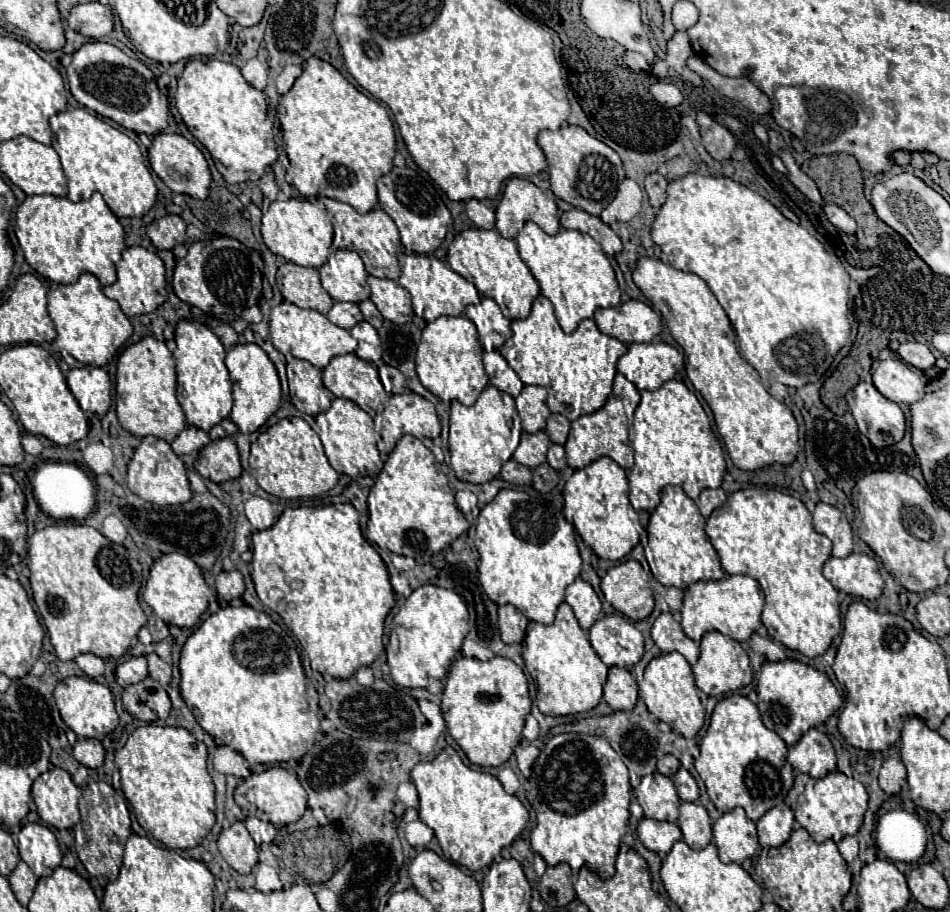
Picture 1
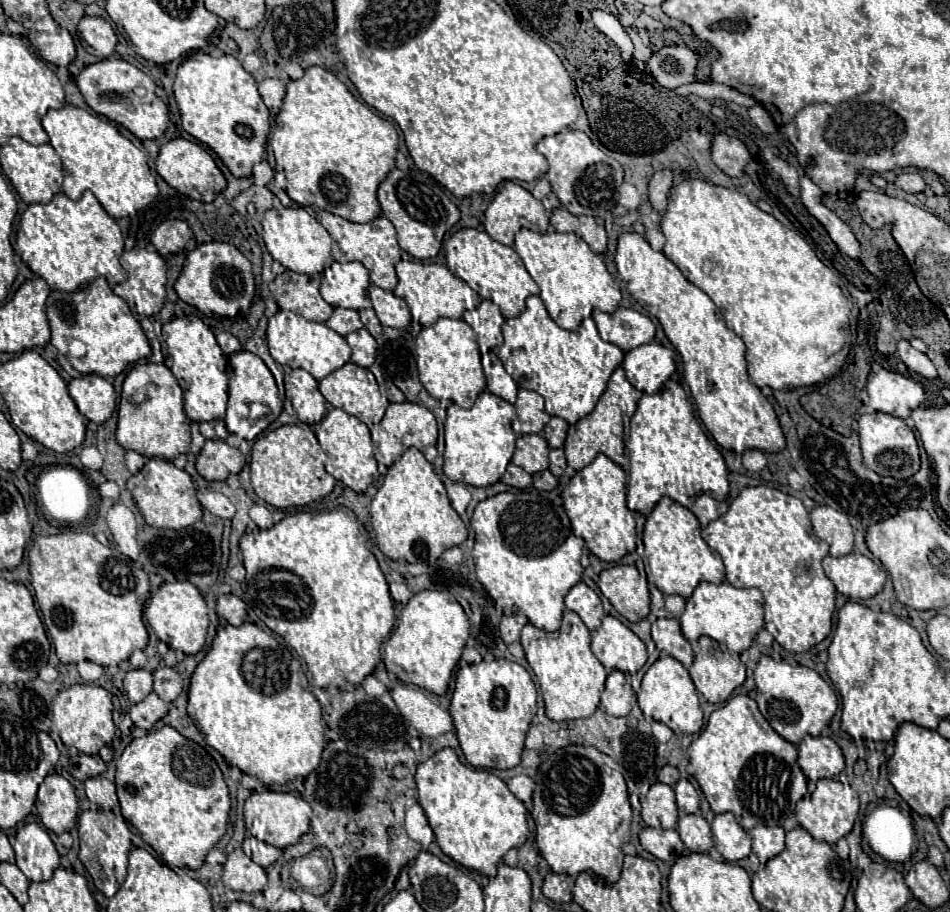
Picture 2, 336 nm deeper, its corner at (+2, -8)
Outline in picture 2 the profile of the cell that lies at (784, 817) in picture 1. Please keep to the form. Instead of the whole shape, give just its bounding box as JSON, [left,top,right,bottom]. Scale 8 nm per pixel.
[753,827,785,865]

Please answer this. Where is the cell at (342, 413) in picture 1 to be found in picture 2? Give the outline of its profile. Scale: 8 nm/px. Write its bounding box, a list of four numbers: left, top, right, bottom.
[315,407,379,493]

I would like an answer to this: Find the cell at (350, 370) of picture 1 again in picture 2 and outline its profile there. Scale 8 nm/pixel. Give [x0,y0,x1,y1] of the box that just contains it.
[319,363,385,427]

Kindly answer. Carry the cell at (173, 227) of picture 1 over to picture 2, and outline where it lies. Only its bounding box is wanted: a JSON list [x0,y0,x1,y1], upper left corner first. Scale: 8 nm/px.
[151,219,193,255]

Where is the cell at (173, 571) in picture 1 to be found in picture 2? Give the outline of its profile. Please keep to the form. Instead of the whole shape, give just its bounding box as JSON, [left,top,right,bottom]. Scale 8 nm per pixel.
[145,581,209,655]

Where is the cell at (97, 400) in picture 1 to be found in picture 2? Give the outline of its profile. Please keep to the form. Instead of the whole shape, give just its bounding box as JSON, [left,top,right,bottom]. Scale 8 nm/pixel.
[69,375,117,425]

